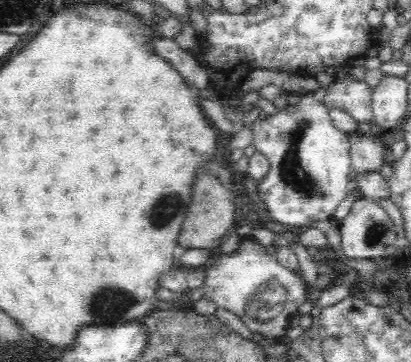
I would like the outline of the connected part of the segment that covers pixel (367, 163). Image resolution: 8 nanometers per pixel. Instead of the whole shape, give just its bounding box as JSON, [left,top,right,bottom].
[348,132,388,174]

